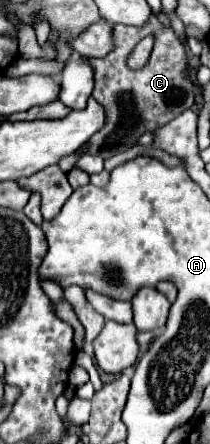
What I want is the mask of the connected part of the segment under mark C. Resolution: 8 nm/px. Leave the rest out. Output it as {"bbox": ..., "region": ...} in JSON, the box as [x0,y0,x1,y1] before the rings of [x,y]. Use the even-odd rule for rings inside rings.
{"bbox":[58,17,194,173],"region":[[[158,17],[148,21],[144,27],[128,27],[128,25],[114,25],[112,29],[112,39],[114,39],[114,49],[100,59],[88,59],[90,67],[94,69],[94,91],[92,97],[104,105],[106,109],[106,125],[102,131],[92,135],[92,139],[76,153],[64,157],[58,165],[64,173],[70,173],[82,153],[90,155],[100,155],[104,159],[126,151],[130,145],[136,143],[136,137],[142,135],[144,131],[154,131],[156,127],[162,127],[164,123],[176,119],[182,111],[190,109],[194,105],[194,85],[190,79],[186,79],[184,71],[188,69],[184,45],[178,41],[176,33],[172,27],[164,27]],[[146,35],[154,37],[154,49],[150,63],[140,69],[132,71],[126,67],[128,51],[144,39]]]}

